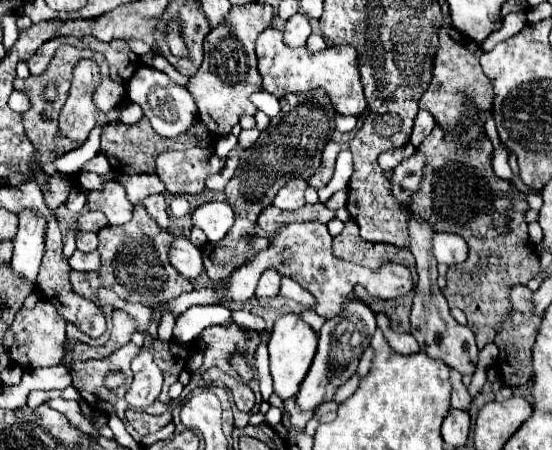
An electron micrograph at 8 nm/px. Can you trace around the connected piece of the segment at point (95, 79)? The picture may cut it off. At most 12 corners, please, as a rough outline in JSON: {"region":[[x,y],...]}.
{"region":[[98,65],[73,70],[59,133],[83,145],[93,127],[119,119],[93,105]]}

